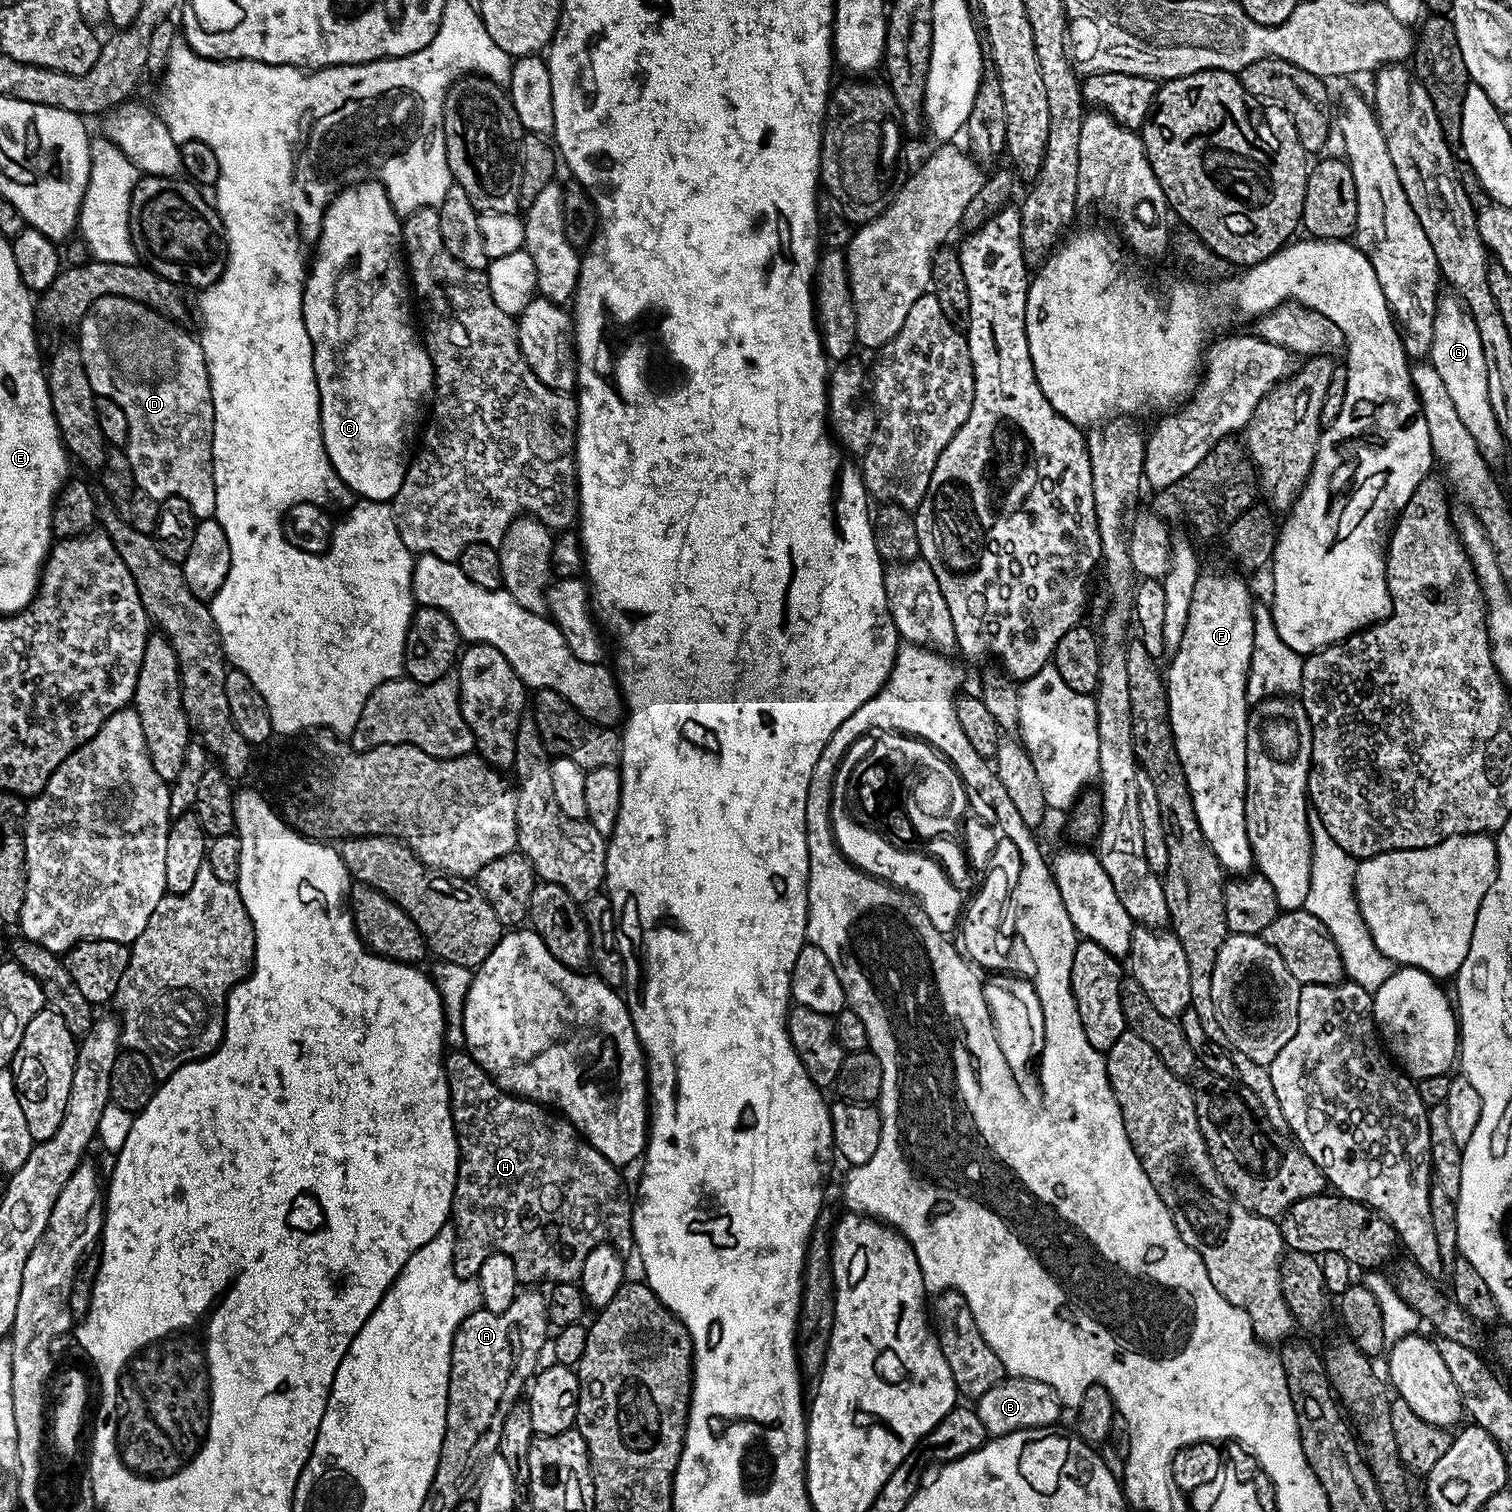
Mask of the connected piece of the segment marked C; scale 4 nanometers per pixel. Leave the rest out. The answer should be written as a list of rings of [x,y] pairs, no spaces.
[[[375,179],[341,187],[328,204],[328,209],[324,212],[324,221],[320,227],[320,238],[316,242],[314,255],[311,257],[304,282],[302,314],[306,322],[306,334],[310,334],[314,354],[314,374],[318,382],[318,398],[320,399],[320,429],[326,446],[326,454],[330,458],[338,478],[342,478],[342,482],[346,482],[348,489],[357,497],[363,498],[365,501],[391,502],[398,494],[404,481],[404,475],[408,472],[410,453],[413,451],[412,439],[415,436],[417,439],[418,429],[421,427],[420,403],[424,399],[427,401],[433,395],[436,379],[432,369],[432,360],[428,357],[428,350],[424,346],[417,321],[414,319],[414,300],[410,295],[410,277],[406,271],[406,257],[402,247],[402,220],[392,209],[387,190]]]

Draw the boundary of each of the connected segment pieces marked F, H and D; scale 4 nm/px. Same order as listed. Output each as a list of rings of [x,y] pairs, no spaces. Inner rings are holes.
[[[1204,570],[1198,576],[1190,600],[1185,634],[1176,652],[1171,653],[1172,665],[1168,670],[1166,668],[1166,685],[1168,721],[1172,727],[1176,753],[1186,774],[1198,826],[1202,826],[1202,834],[1225,873],[1248,874],[1254,868],[1250,838],[1246,834],[1246,726],[1250,711],[1248,671],[1254,650],[1254,601],[1248,593],[1247,582],[1243,580],[1245,577],[1232,572]]]
[[[449,1051],[445,1057],[444,1072],[447,1074],[448,1103],[451,1106],[452,1124],[455,1126],[456,1140],[459,1148],[476,1148],[476,1168],[478,1168],[478,1178],[476,1180],[456,1180],[455,1194],[452,1199],[452,1227],[455,1230],[454,1254],[452,1255],[452,1265],[459,1276],[465,1278],[475,1278],[480,1272],[482,1262],[490,1258],[490,1254],[500,1252],[506,1254],[514,1262],[516,1273],[521,1285],[536,1286],[539,1280],[548,1280],[552,1284],[571,1284],[579,1281],[582,1274],[583,1263],[592,1249],[598,1245],[609,1243],[623,1256],[628,1256],[635,1249],[635,1240],[632,1239],[632,1200],[628,1191],[622,1186],[622,1180],[617,1165],[610,1163],[608,1159],[594,1150],[581,1136],[576,1128],[561,1115],[550,1113],[544,1110],[539,1103],[525,1100],[523,1097],[514,1097],[511,1093],[500,1089],[495,1080],[487,1072],[478,1066],[477,1062],[467,1051]]]
[[[103,296],[95,300],[88,308],[88,313],[80,319],[78,333],[78,347],[82,354],[82,362],[86,366],[86,378],[90,378],[90,386],[96,391],[97,397],[105,396],[118,406],[122,406],[122,414],[126,414],[128,423],[128,442],[126,445],[126,455],[132,473],[136,479],[136,487],[141,492],[150,494],[156,501],[164,501],[171,496],[185,499],[189,503],[190,510],[195,514],[197,521],[210,520],[216,515],[216,487],[214,486],[214,474],[212,473],[212,443],[214,442],[214,402],[212,401],[212,391],[210,390],[210,378],[208,377],[208,367],[204,351],[199,339],[192,336],[184,328],[179,328],[179,323],[173,322],[167,316],[161,316],[155,308],[149,308],[146,304],[139,304],[125,296]]]

